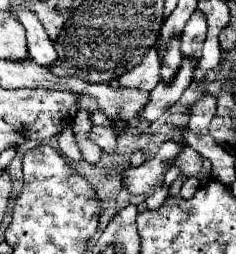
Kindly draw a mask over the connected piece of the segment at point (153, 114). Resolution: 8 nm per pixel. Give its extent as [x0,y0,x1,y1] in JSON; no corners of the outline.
[143,58,197,122]

